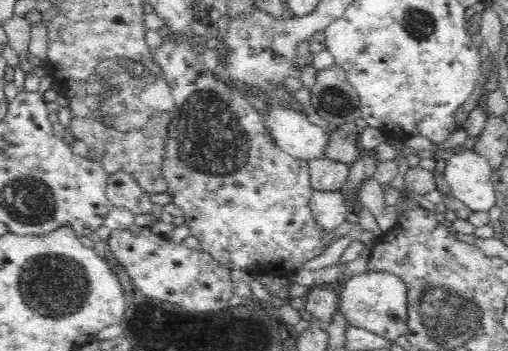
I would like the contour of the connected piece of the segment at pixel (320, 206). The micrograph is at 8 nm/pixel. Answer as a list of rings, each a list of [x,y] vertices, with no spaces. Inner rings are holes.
[[[314,190],[309,206],[314,220],[321,226],[321,229],[328,231],[336,230],[337,227],[346,221],[348,215],[341,190]]]

